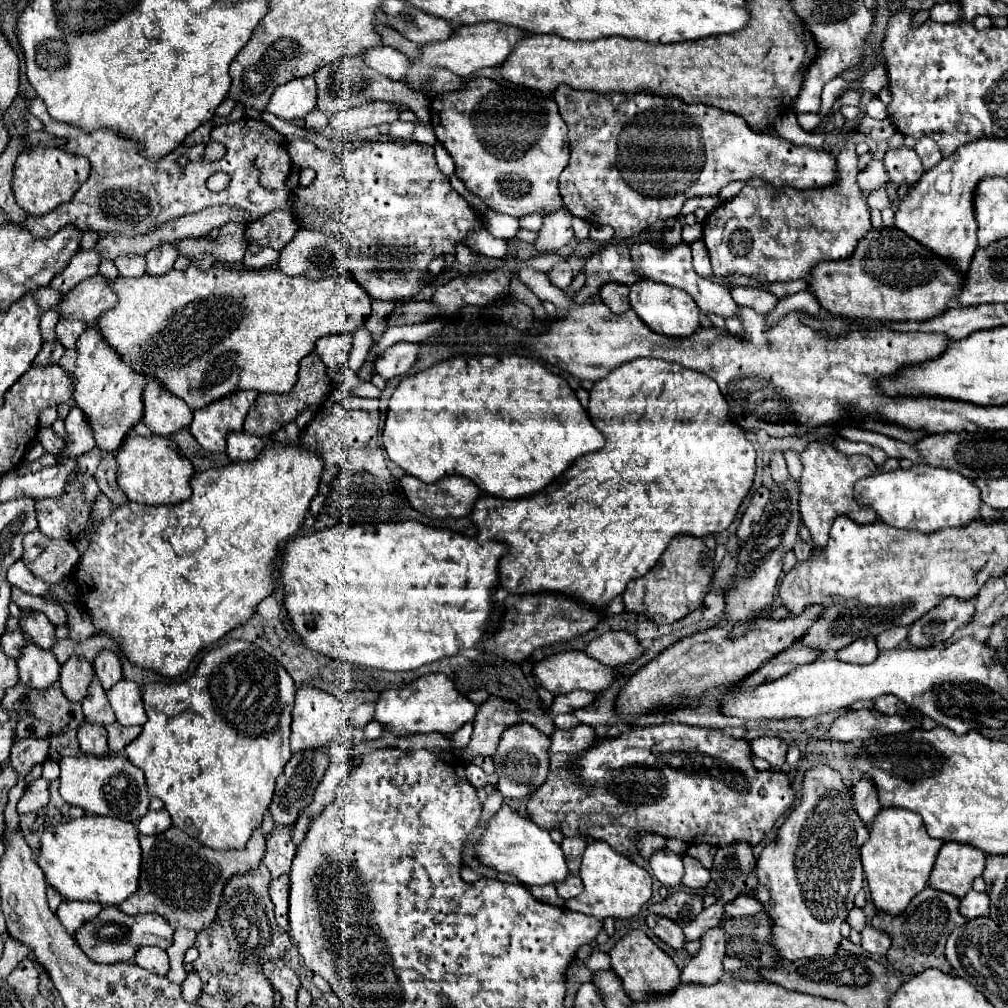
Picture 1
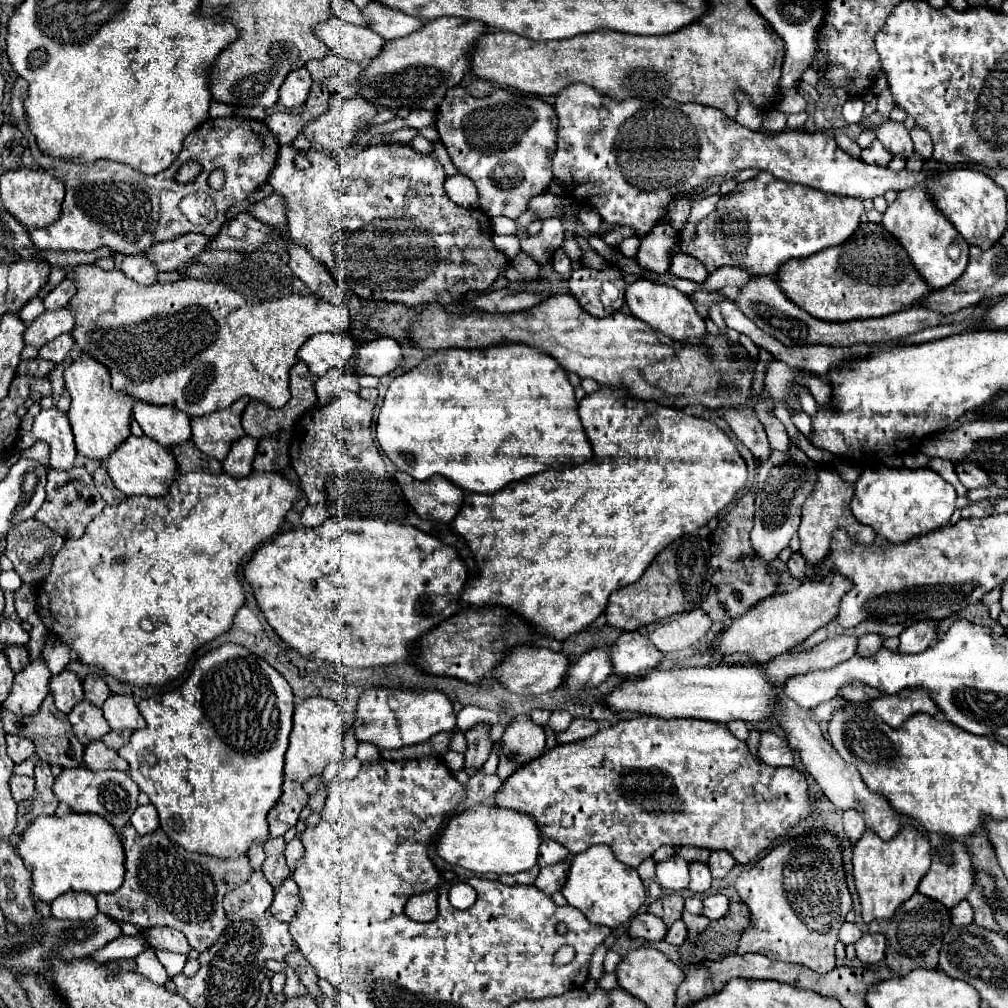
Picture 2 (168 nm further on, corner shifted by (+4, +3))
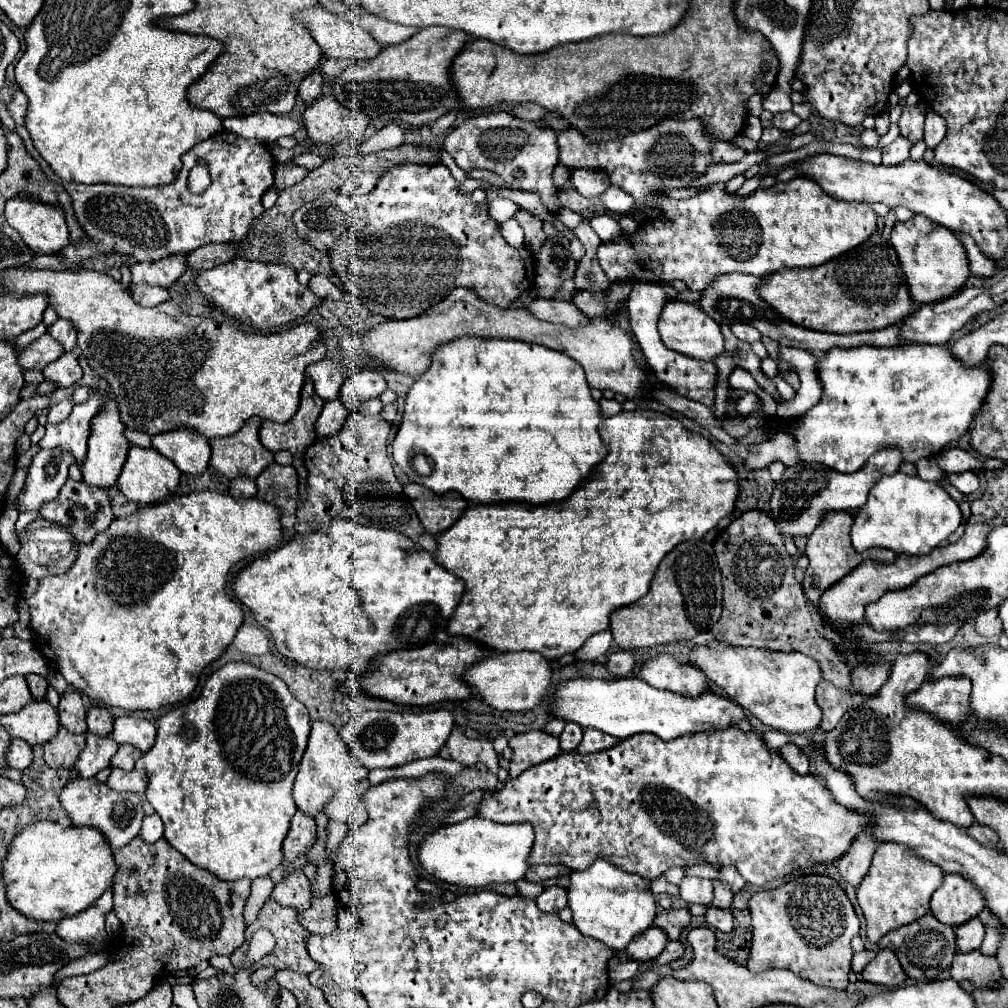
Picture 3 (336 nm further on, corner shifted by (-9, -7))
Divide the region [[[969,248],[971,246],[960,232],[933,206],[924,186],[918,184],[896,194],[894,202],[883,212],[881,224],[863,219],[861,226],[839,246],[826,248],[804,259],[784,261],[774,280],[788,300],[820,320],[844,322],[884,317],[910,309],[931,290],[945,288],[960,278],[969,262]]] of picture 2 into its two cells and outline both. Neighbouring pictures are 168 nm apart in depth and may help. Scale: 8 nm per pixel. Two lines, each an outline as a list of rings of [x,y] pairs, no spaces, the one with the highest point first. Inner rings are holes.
[[[923,185],[898,192],[894,202],[883,212],[881,226],[904,247],[912,265],[931,290],[949,286],[966,271],[971,246],[944,214],[933,206]]]
[[[865,219],[839,246],[826,248],[804,259],[784,261],[774,280],[788,300],[811,316],[828,322],[888,316],[910,309],[931,291],[896,238],[881,224]]]

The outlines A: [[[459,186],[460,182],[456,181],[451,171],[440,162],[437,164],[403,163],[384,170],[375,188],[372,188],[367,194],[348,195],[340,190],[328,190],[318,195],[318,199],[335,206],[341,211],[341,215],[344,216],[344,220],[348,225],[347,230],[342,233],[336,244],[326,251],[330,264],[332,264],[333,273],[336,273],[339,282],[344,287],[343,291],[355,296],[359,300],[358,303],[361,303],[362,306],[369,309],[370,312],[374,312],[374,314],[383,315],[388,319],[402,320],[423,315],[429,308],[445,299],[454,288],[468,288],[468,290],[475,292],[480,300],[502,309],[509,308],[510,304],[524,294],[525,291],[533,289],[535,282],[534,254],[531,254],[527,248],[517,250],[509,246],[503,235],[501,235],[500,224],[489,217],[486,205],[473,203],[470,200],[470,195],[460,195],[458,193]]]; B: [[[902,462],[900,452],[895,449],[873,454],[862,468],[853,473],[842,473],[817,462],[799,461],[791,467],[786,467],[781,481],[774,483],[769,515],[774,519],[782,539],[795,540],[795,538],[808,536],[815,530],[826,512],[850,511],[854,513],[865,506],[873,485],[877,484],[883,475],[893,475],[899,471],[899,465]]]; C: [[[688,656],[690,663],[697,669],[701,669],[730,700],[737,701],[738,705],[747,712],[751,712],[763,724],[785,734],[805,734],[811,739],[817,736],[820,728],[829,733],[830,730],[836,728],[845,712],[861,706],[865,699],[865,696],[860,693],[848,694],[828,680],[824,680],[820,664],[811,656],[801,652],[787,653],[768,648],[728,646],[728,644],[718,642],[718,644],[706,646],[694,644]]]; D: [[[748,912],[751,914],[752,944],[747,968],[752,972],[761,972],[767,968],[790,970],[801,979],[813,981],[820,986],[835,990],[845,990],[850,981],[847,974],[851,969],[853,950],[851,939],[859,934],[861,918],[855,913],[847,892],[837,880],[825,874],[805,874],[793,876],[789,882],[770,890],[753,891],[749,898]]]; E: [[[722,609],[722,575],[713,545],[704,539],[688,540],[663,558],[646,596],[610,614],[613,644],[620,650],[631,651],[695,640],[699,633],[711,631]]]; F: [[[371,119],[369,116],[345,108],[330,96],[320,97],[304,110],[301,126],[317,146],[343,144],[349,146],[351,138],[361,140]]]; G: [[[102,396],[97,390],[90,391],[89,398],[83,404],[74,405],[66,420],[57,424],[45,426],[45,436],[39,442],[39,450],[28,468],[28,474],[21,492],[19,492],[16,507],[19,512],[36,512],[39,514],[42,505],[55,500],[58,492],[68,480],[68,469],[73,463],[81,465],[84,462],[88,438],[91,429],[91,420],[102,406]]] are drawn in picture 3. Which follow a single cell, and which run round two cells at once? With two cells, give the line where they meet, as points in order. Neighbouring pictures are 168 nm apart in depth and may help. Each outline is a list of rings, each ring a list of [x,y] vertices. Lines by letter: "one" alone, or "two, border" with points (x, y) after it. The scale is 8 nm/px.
A: one
B: one
C: two, border (823, 680), (815, 687), (815, 701), (821, 710), (819, 722), (821, 727)
D: one
E: one
F: one
G: two, border (41, 449), (58, 448), (69, 453), (75, 462)

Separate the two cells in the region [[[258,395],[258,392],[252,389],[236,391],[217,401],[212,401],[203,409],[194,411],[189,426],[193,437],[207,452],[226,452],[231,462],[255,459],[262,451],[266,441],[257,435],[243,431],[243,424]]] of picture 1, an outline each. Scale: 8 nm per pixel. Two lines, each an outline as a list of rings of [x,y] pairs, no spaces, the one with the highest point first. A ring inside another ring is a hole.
[[[252,389],[236,391],[217,401],[212,401],[212,403],[206,405],[203,409],[194,411],[192,422],[189,426],[193,437],[207,452],[225,452],[227,434],[232,431],[243,430],[244,421],[258,395],[258,392]]]
[[[232,431],[227,434],[225,452],[234,461],[251,461],[255,459],[266,441],[257,435],[246,433],[246,431]]]

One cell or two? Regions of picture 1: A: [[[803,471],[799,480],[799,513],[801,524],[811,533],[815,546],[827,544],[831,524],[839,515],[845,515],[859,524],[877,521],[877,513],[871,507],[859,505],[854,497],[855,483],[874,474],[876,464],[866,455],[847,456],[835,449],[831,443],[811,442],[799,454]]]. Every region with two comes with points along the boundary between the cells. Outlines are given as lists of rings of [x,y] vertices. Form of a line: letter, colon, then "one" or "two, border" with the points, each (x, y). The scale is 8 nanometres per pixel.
A: one

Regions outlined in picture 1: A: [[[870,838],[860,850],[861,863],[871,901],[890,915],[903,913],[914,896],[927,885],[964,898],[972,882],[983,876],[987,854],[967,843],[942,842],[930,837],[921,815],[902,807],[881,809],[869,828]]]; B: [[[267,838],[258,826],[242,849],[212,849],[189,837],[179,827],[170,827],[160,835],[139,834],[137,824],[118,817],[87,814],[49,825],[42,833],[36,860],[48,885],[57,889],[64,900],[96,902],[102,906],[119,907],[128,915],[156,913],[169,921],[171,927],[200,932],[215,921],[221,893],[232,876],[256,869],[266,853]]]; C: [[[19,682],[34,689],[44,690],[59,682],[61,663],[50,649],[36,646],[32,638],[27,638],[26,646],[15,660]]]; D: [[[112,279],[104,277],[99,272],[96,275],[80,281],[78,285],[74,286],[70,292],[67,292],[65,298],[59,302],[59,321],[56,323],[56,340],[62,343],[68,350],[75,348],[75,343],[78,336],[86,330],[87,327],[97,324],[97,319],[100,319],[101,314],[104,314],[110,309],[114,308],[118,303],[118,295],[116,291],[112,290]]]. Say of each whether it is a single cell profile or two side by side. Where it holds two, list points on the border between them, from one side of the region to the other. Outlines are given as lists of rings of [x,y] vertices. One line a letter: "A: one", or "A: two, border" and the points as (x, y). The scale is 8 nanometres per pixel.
A: two, border (944, 842), (939, 848), (929, 873), (928, 884)
B: two, border (139, 834), (141, 866), (137, 891), (118, 906)
C: one
D: two, border (60, 317), (79, 318), (89, 325)

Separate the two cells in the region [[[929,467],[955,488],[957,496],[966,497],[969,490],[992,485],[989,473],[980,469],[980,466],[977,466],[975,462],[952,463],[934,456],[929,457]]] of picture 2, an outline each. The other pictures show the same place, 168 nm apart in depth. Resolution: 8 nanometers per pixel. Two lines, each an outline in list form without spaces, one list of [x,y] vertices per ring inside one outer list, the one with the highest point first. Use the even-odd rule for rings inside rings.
[[[934,456],[929,457],[929,467],[934,472],[936,471],[937,474],[940,474],[946,482],[955,488],[957,496],[966,497],[969,490],[959,481],[958,474],[954,470],[954,463]]]
[[[961,461],[954,463],[954,470],[958,474],[958,479],[962,484],[973,490],[978,487],[989,487],[992,485],[991,476],[984,470],[980,469],[975,462]]]

